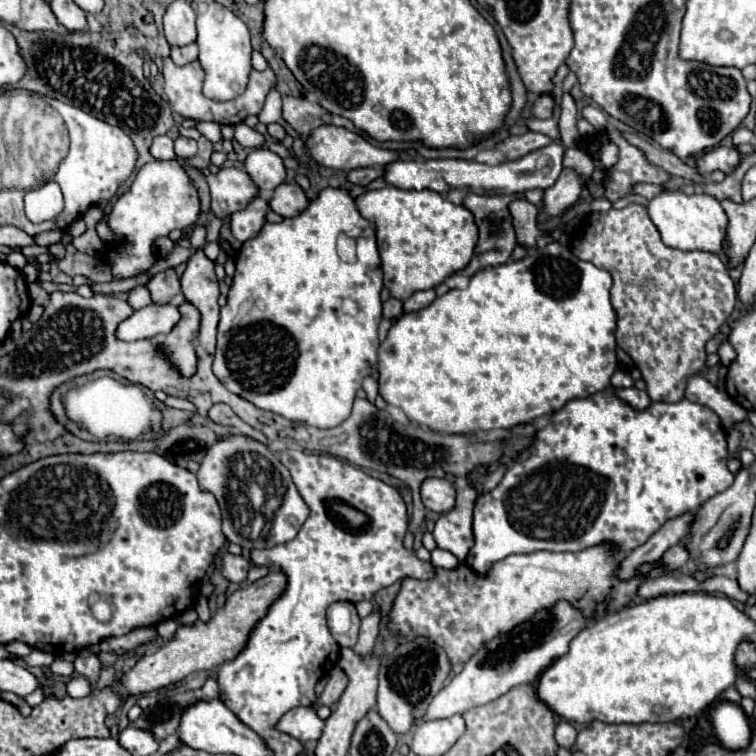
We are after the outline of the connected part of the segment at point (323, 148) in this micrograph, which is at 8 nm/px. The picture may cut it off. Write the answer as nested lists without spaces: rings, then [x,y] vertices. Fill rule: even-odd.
[[[320,126],[308,138],[312,158],[332,170],[348,172],[376,164],[376,148],[366,138],[340,126]]]

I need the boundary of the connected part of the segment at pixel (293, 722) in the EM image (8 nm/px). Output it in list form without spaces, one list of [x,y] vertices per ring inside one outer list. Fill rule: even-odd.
[[[314,706],[308,708],[292,708],[278,722],[278,730],[292,734],[300,742],[318,740],[324,730],[324,720],[318,716]]]

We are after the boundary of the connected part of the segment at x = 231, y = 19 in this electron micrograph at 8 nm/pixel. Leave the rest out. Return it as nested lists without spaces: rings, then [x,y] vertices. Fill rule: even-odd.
[[[208,4],[208,8],[204,12],[198,14],[196,20],[198,26],[198,62],[204,70],[204,96],[214,100],[214,102],[228,102],[238,98],[240,94],[246,92],[248,88],[248,80],[250,80],[250,72],[252,72],[252,46],[250,46],[250,34],[248,34],[248,26],[236,16],[232,14],[228,8],[224,8],[222,4]]]

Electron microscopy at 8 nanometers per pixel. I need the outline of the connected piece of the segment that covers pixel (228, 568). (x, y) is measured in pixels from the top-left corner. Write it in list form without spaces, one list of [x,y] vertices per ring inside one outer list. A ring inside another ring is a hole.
[[[226,554],[224,556],[224,576],[230,580],[230,582],[236,582],[236,584],[242,584],[248,576],[248,570],[250,570],[250,562],[242,556],[232,556],[232,554]]]

